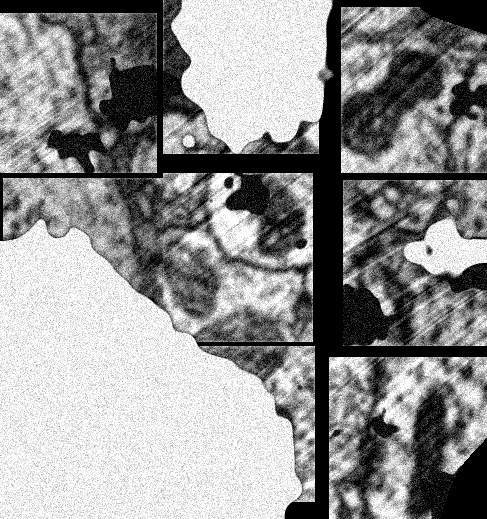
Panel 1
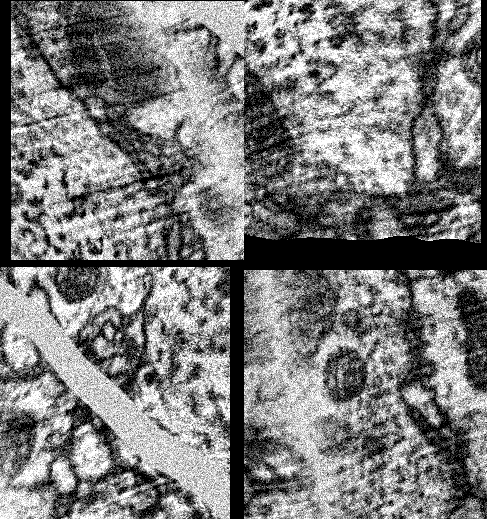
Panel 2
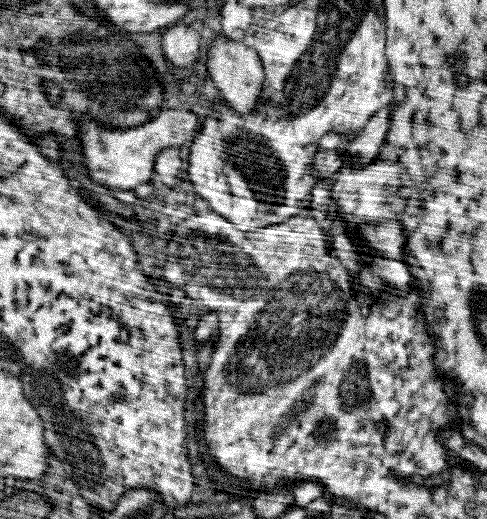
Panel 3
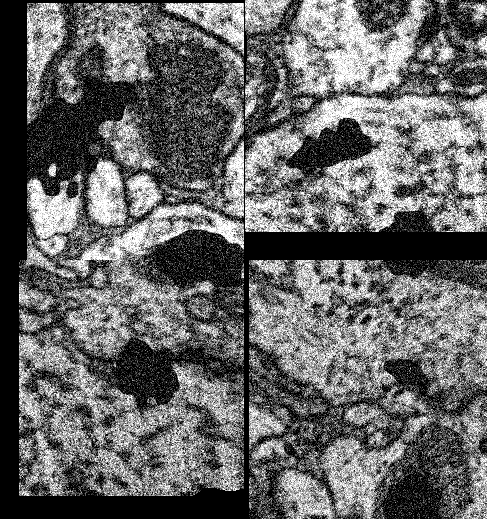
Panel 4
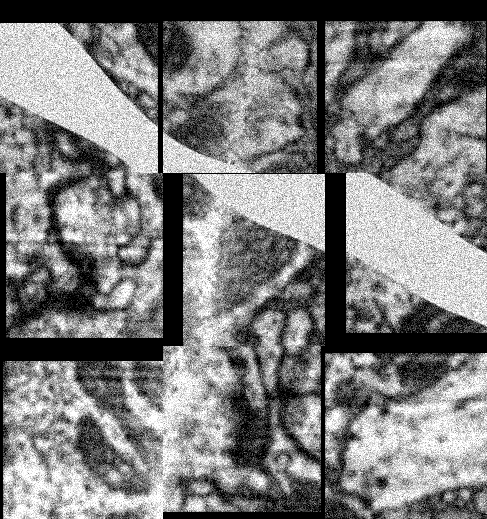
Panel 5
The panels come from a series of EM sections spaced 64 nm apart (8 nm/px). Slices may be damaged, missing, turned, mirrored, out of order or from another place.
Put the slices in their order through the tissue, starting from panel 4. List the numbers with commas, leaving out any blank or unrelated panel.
4, 2, 1, 3, 5

